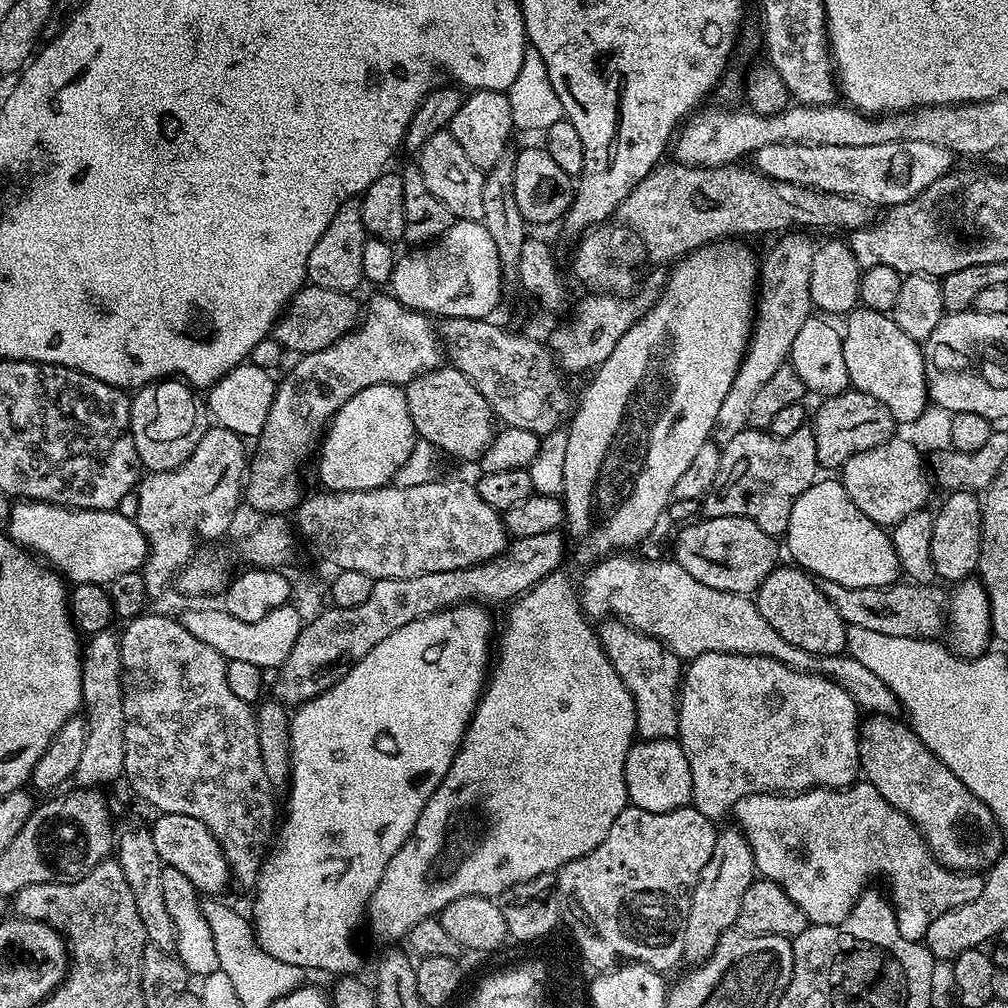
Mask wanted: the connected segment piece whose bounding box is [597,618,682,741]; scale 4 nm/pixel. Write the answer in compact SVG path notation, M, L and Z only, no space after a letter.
M614 618L599 623L597 636L614 670L618 670L618 678L634 698L639 735L645 741L673 739L680 730L681 658L657 638Z

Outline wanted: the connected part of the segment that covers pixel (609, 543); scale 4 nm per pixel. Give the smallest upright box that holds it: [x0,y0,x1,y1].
[562,242,758,566]

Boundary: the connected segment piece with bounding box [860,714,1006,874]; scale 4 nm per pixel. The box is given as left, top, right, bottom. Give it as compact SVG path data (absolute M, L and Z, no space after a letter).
M875 714L863 717L860 726L860 772L863 779L872 784L874 790L878 790L882 798L886 798L886 802L890 802L890 806L912 819L938 863L945 864L956 872L980 874L991 868L1000 853L1005 851L1006 836L1000 831L992 811L973 792L966 790L966 786L962 786L950 766L943 764L903 719Z

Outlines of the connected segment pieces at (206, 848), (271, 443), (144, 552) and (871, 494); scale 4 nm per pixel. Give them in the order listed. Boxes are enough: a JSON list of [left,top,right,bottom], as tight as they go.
[[150,812,230,894],[242,294,442,514],[6,500,150,586],[838,434,933,526]]

